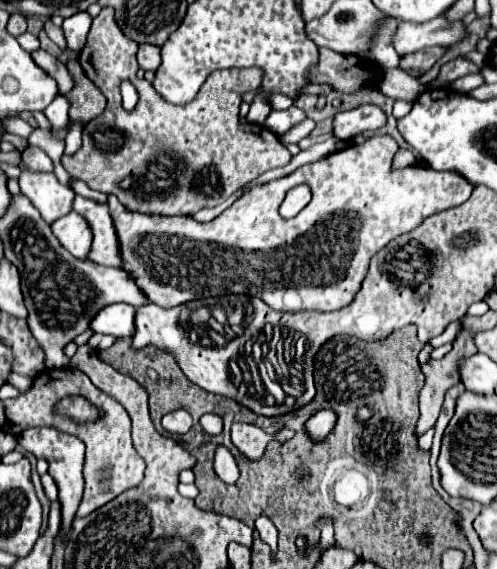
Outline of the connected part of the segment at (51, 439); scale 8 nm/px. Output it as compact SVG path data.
M29 428L19 436L19 444L31 452L37 458L45 458L49 462L49 474L55 478L55 484L59 488L59 502L61 502L61 514L63 514L63 524L61 532L65 532L77 512L77 506L83 496L83 454L85 446L79 442L79 438L69 436L65 432L59 432L55 428Z

